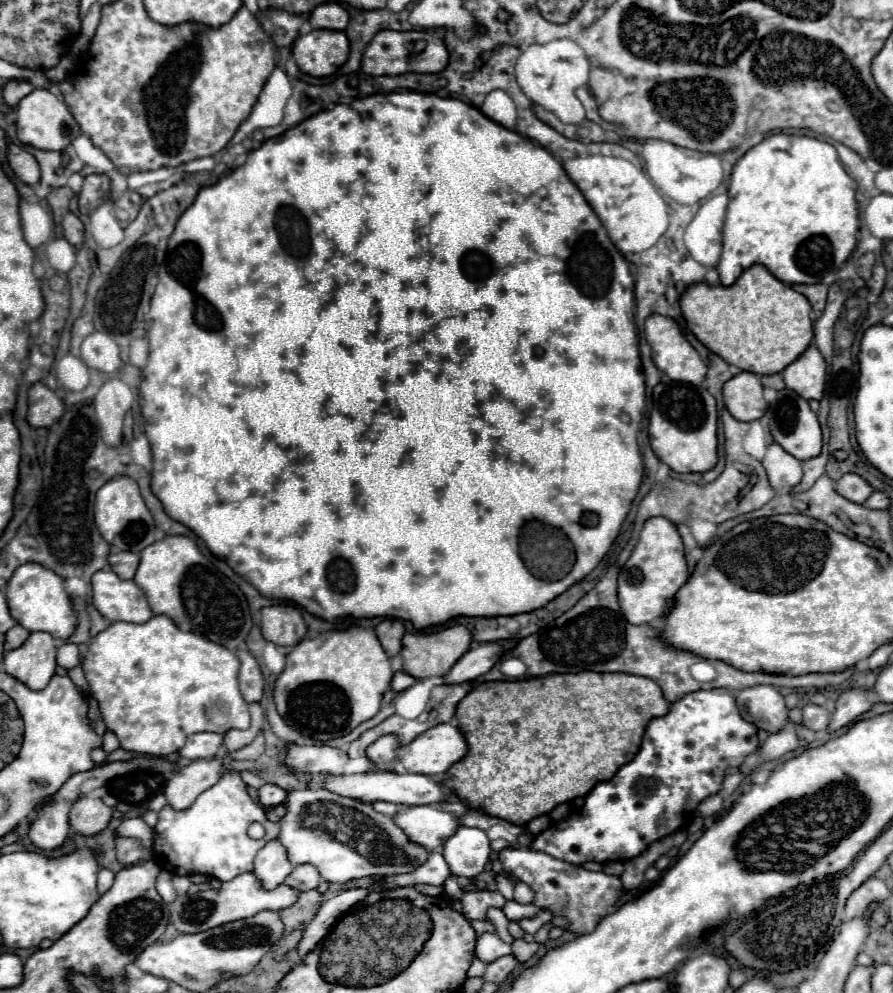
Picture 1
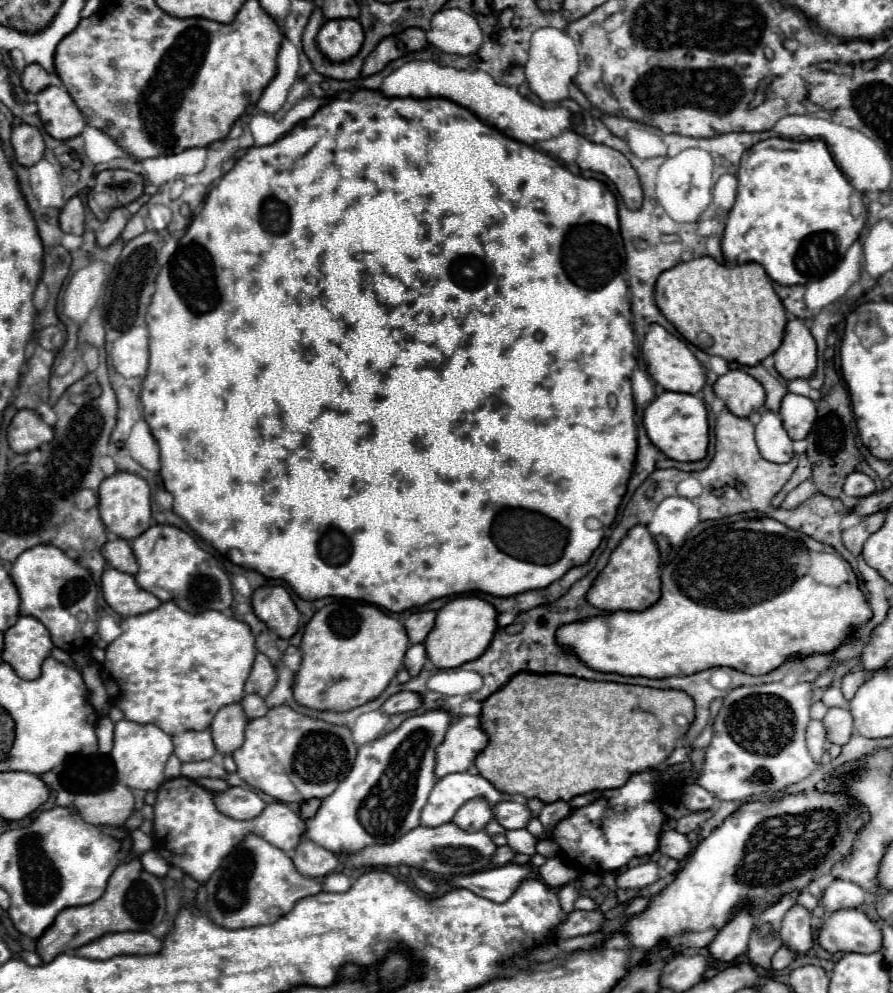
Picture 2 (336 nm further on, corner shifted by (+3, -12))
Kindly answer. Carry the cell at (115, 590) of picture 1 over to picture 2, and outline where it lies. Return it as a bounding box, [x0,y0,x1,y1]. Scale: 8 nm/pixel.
[101,568,161,618]

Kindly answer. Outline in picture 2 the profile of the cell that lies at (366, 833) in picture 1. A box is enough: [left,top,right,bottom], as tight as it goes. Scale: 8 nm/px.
[337,822,497,876]

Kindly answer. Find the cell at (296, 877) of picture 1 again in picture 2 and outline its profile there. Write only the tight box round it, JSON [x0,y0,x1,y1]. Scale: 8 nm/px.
[291,840,339,878]

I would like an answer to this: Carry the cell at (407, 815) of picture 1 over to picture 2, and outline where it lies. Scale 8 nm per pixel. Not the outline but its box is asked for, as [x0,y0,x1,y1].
[453,798,493,832]

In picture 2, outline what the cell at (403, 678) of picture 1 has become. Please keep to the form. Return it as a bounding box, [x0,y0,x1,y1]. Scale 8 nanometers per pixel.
[403,644,427,676]

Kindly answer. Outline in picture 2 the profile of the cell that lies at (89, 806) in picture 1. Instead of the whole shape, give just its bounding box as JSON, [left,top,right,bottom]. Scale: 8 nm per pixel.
[73,782,133,828]

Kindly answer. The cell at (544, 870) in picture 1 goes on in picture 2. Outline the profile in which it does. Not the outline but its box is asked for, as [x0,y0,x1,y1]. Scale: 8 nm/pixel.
[617,862,659,888]

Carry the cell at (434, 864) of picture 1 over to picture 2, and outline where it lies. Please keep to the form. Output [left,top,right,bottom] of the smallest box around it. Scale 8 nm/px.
[493,846,515,866]

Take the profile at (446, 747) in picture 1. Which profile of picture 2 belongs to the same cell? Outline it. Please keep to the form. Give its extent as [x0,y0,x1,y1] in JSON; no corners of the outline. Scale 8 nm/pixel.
[435,716,487,776]

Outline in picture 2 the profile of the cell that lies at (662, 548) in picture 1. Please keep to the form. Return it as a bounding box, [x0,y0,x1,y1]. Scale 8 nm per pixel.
[587,526,661,612]

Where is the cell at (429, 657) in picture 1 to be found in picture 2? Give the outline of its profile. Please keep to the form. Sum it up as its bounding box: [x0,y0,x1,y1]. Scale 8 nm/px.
[425,596,497,670]

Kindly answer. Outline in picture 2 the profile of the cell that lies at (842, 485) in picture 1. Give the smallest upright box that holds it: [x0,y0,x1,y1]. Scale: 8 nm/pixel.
[843,472,875,498]

